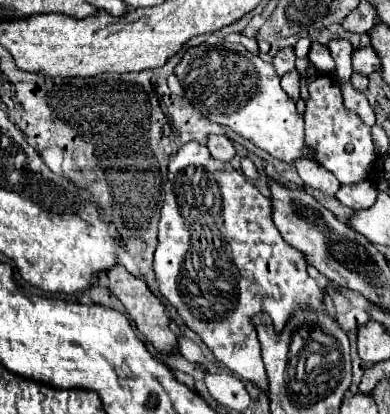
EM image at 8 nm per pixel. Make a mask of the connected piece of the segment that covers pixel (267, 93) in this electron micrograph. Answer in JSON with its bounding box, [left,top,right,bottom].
[176,43,314,165]

